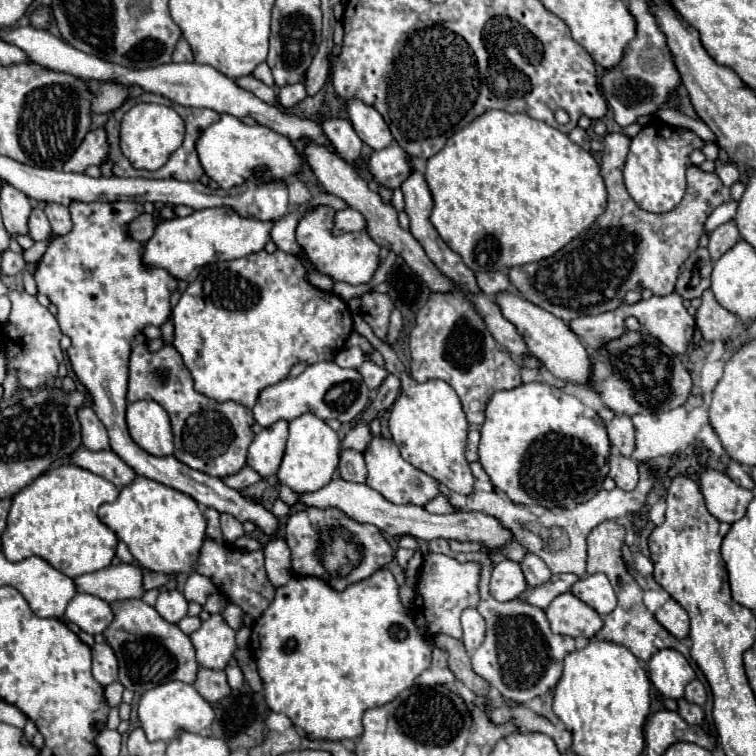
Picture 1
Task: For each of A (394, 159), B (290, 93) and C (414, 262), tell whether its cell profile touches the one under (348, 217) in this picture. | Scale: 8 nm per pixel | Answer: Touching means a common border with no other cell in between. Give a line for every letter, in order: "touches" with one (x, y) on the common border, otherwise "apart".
A: apart
B: apart
C: touches (361, 213)

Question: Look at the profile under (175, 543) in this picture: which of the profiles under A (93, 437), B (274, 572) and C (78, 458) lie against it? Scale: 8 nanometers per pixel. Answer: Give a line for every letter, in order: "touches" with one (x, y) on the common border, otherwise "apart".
A: apart
B: apart
C: touches (129, 482)

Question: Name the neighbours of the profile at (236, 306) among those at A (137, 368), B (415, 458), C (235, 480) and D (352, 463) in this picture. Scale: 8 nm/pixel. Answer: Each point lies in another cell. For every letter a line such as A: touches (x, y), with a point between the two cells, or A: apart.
A: touches (203, 393)
B: touches (352, 322)
C: apart
D: apart

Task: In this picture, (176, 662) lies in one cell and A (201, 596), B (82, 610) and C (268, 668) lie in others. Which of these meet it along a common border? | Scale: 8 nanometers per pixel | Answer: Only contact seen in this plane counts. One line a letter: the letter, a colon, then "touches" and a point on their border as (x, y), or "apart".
A: apart
B: touches (111, 620)
C: apart

